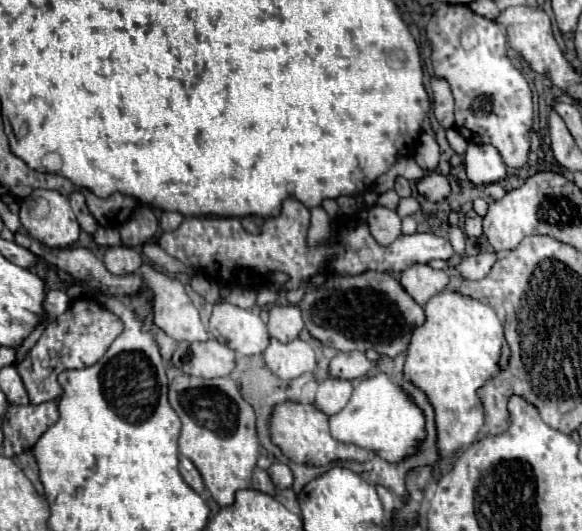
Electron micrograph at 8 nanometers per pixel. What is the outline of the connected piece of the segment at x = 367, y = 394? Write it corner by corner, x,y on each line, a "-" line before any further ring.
383,372
363,378
361,384
353,390
349,404
341,412
329,418
329,426
331,426
331,436
335,440
371,450
391,464
397,464
407,456
417,454
419,444
425,440
423,410
399,384
395,384

